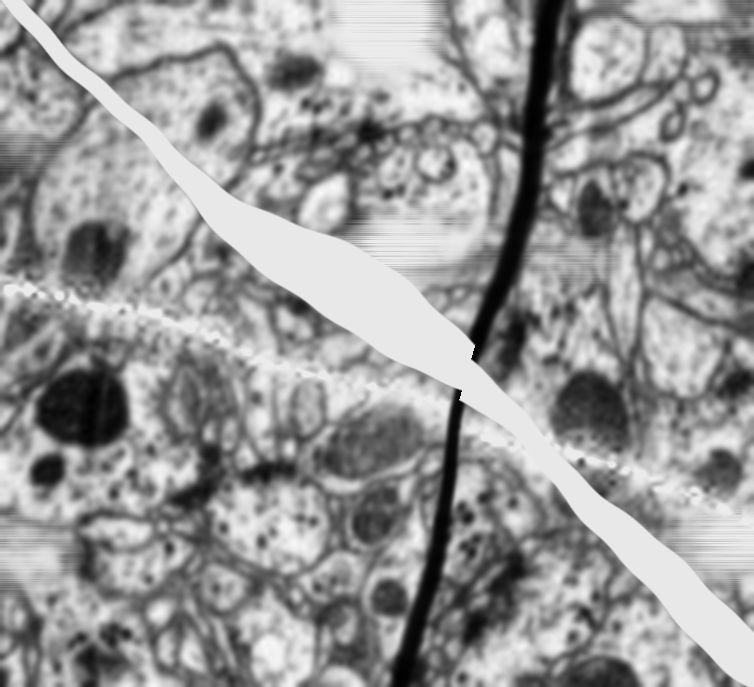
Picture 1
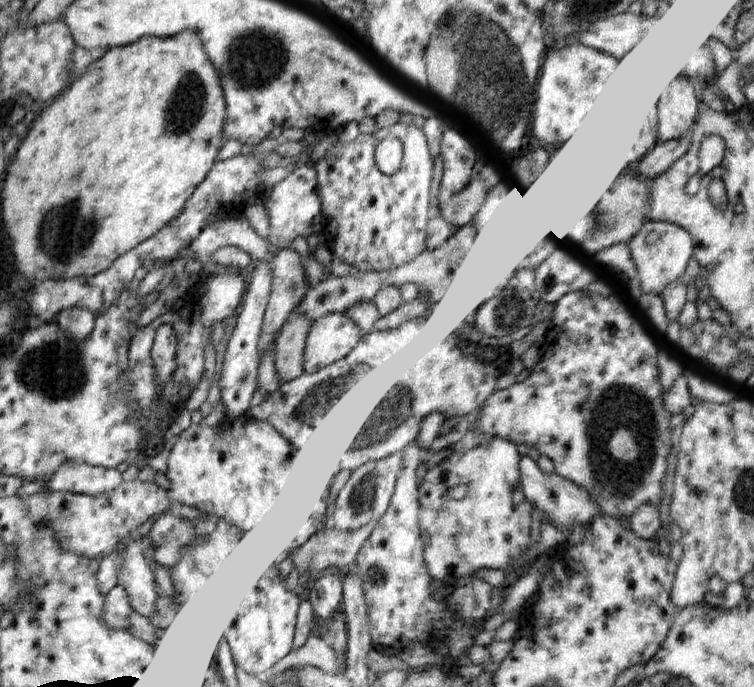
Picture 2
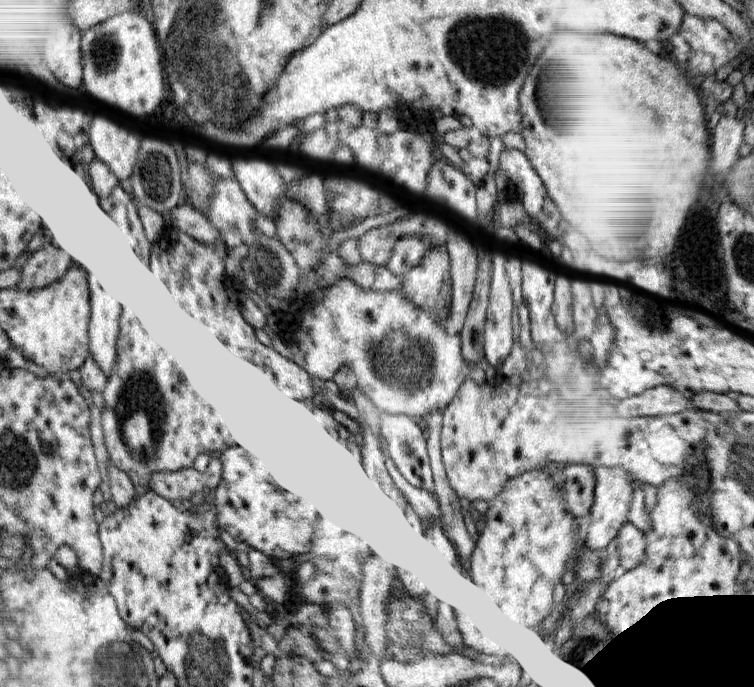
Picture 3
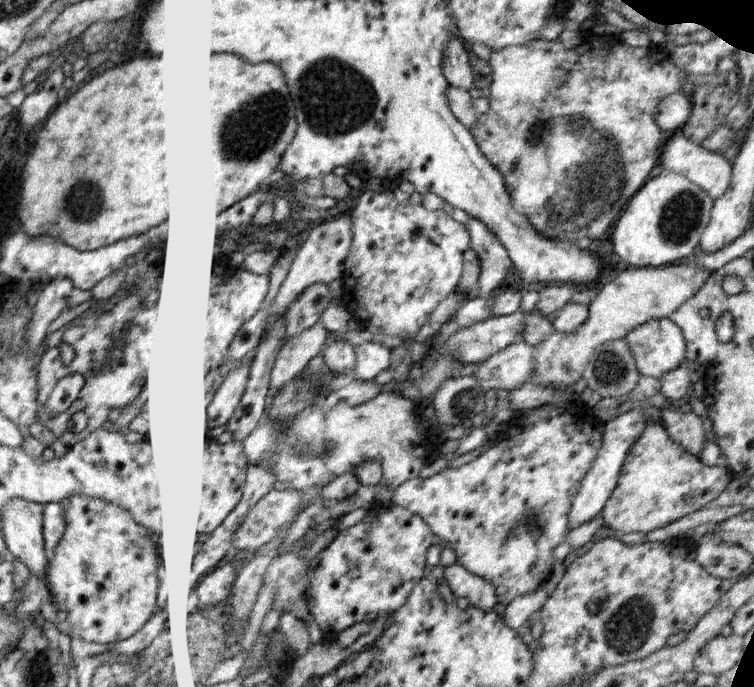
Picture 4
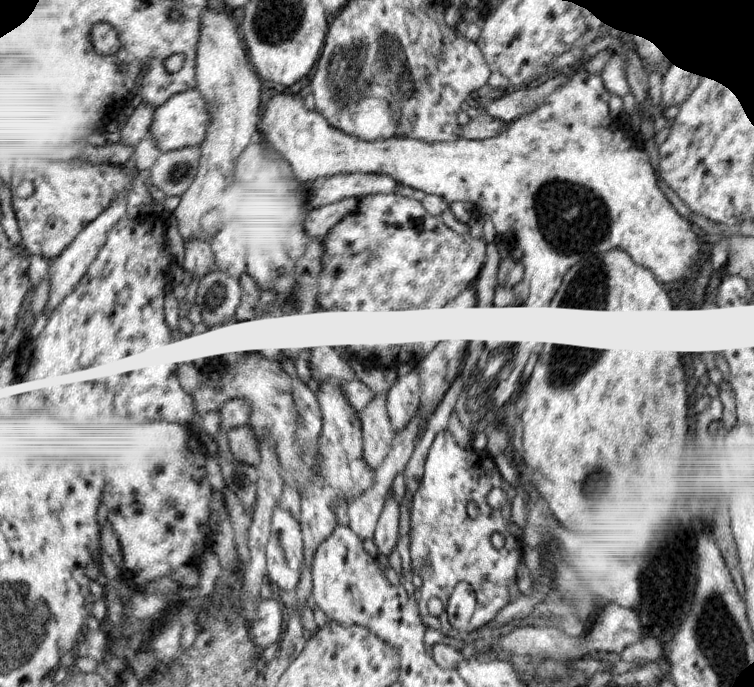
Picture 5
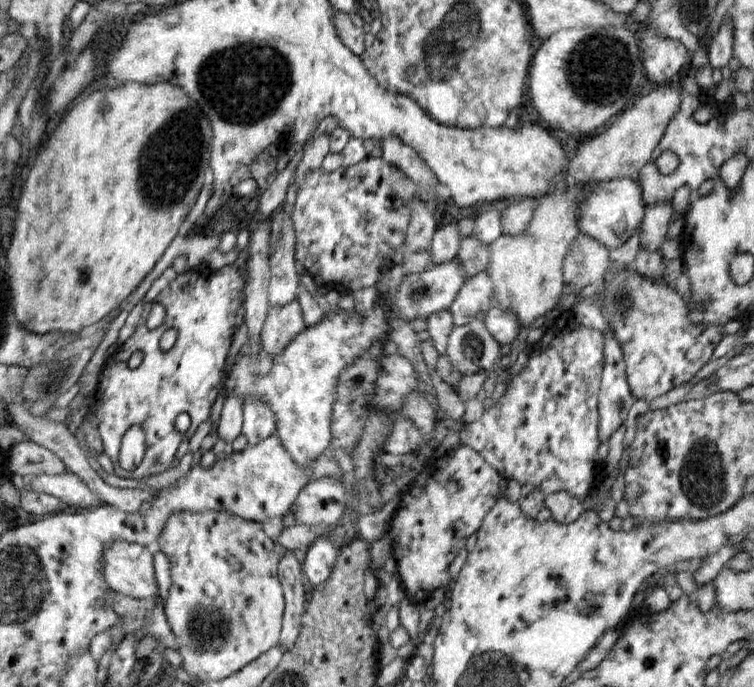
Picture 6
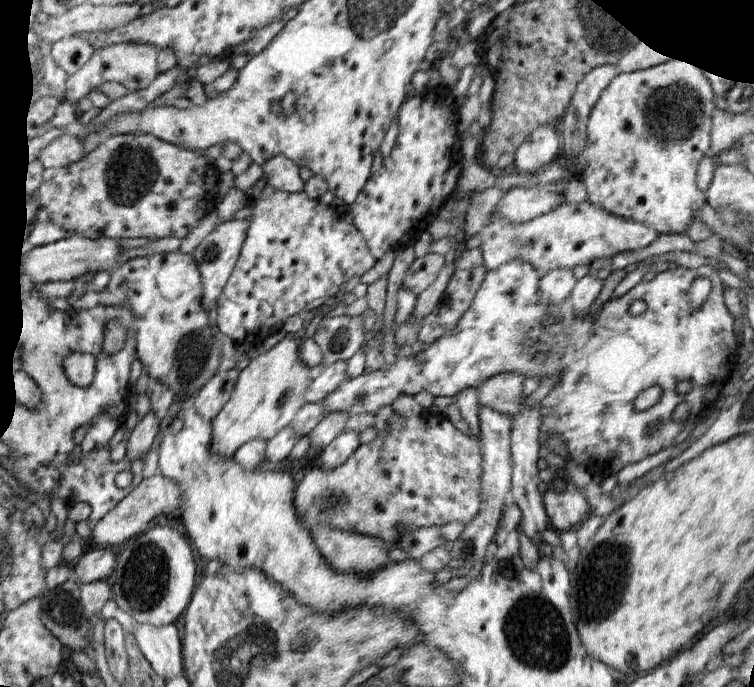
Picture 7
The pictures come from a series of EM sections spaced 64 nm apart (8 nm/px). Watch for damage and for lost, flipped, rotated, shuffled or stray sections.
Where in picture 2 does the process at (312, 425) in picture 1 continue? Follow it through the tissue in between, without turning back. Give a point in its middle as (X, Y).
(291, 342)

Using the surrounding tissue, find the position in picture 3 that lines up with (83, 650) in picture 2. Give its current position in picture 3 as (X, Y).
(654, 577)

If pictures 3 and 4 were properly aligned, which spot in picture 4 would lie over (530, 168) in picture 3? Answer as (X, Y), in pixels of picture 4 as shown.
(263, 195)

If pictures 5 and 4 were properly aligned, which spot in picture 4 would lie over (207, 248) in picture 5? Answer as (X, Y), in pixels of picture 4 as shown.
(510, 383)

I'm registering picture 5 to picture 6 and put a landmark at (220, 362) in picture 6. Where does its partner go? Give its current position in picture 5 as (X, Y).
(417, 501)

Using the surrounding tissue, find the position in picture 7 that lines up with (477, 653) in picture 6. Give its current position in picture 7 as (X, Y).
(378, 35)

